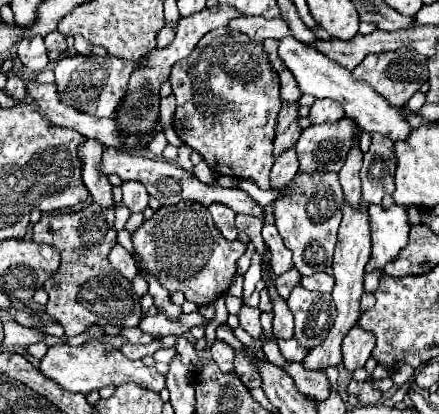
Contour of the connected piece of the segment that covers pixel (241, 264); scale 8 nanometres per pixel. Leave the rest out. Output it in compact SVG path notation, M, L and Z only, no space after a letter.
M251 242L247 244L247 251L237 262L237 273L244 275L251 265L251 258L254 254L255 247Z

